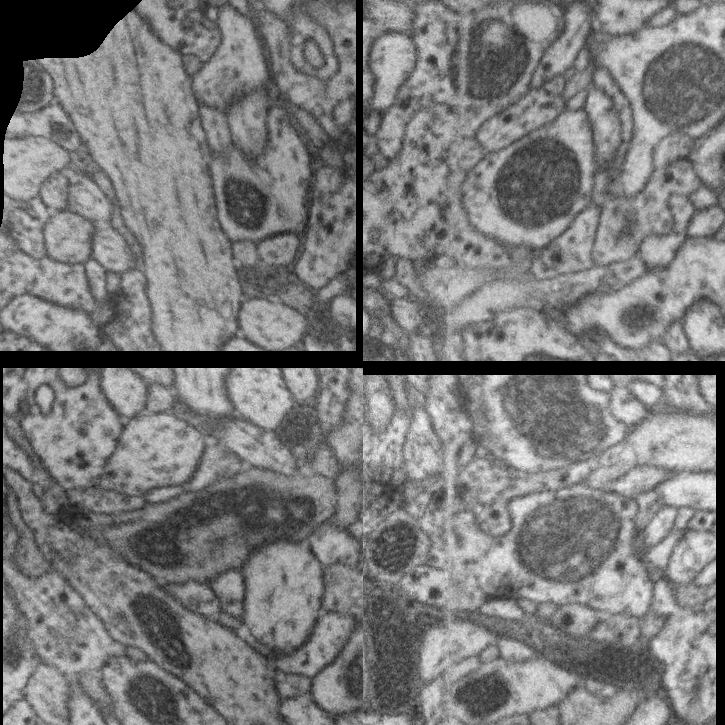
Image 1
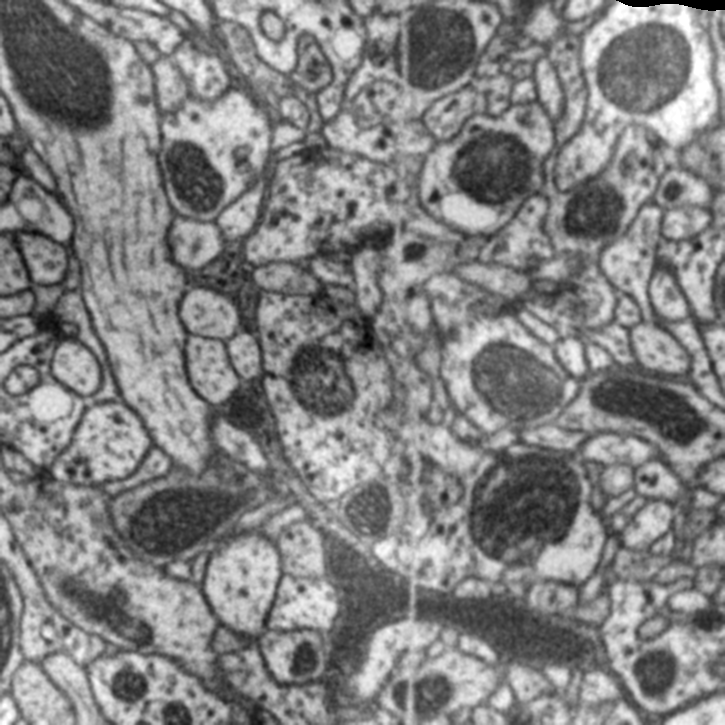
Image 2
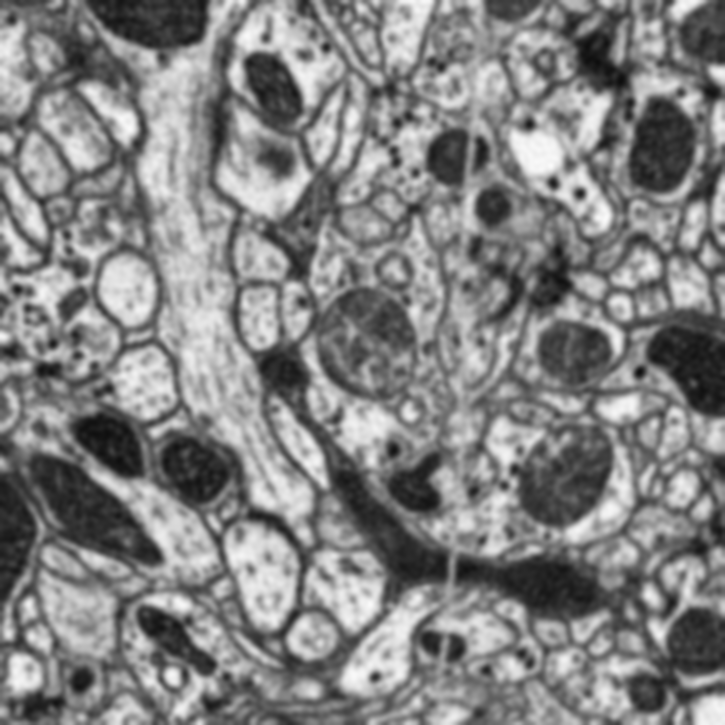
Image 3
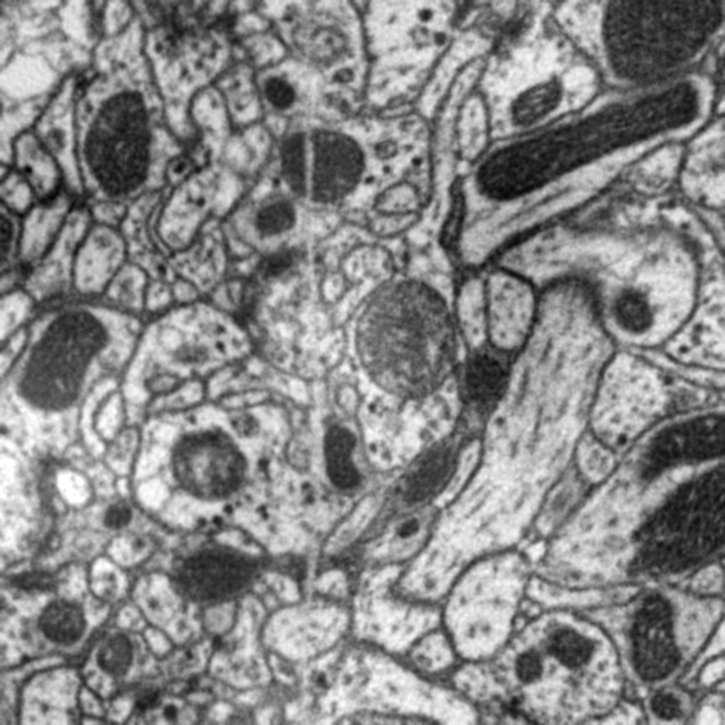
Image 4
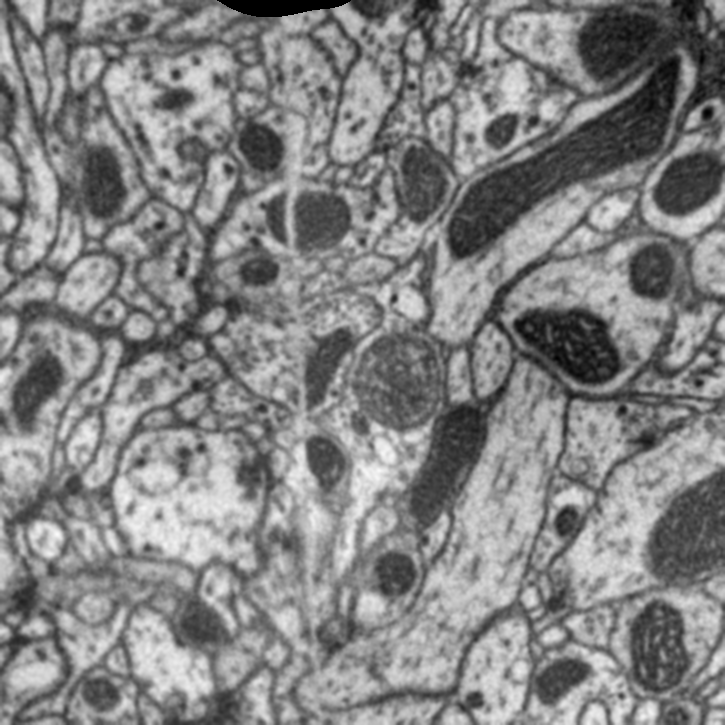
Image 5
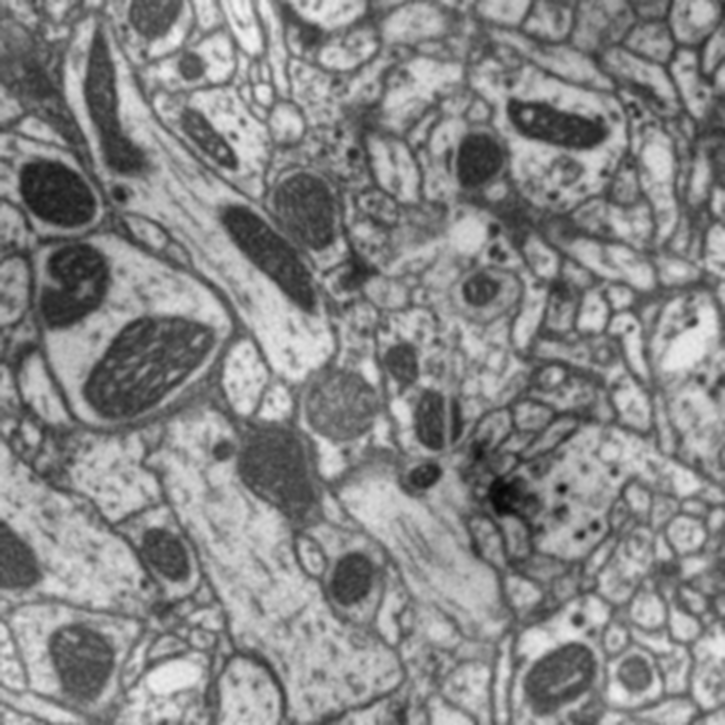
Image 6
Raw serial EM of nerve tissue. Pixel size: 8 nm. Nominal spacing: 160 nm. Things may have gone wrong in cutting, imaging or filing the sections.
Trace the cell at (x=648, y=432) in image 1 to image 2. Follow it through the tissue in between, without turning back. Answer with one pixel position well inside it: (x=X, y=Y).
(x=687, y=423)

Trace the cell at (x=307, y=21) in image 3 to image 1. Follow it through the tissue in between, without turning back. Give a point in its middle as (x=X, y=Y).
(x=249, y=201)

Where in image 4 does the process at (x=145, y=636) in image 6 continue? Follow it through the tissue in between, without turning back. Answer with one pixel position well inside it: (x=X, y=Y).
(x=549, y=596)

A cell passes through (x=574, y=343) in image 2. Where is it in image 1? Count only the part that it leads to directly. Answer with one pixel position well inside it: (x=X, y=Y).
(x=629, y=408)

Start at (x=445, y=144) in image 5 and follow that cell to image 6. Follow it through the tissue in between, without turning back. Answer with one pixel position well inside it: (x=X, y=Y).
(x=286, y=126)

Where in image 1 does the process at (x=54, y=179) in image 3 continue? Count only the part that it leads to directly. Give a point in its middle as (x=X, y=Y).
(x=69, y=236)

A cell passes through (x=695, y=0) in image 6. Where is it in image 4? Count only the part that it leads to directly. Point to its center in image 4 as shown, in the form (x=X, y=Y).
(x=23, y=55)

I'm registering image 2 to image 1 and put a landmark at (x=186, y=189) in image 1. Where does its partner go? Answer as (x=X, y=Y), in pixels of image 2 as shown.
(x=137, y=187)

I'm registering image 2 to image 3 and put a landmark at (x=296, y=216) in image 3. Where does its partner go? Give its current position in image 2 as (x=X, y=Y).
(x=227, y=276)

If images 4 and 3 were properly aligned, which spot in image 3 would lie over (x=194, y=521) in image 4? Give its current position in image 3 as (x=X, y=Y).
(x=572, y=531)

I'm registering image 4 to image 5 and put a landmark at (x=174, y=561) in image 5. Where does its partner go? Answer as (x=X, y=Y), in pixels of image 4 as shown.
(x=189, y=515)

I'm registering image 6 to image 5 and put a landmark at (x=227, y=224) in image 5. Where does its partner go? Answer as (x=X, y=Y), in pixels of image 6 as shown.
(x=511, y=240)

